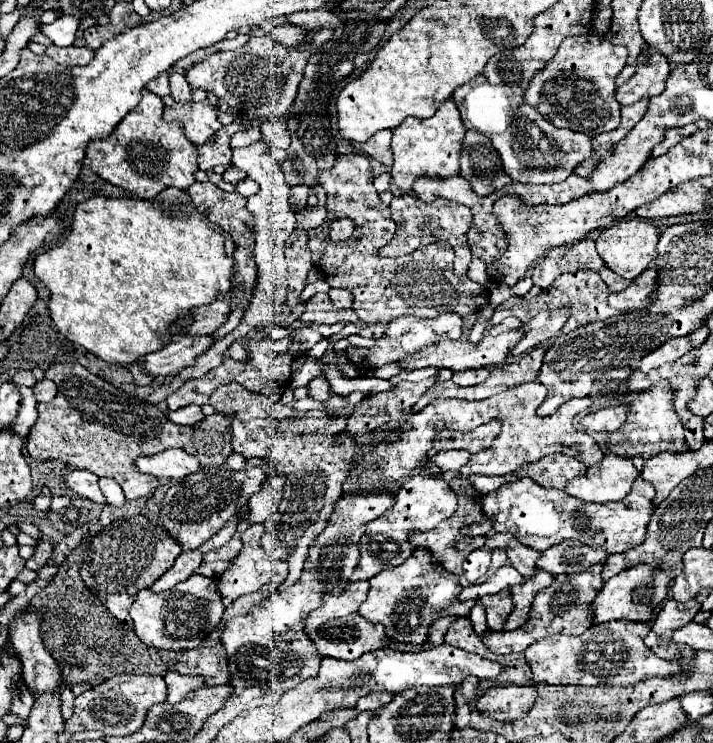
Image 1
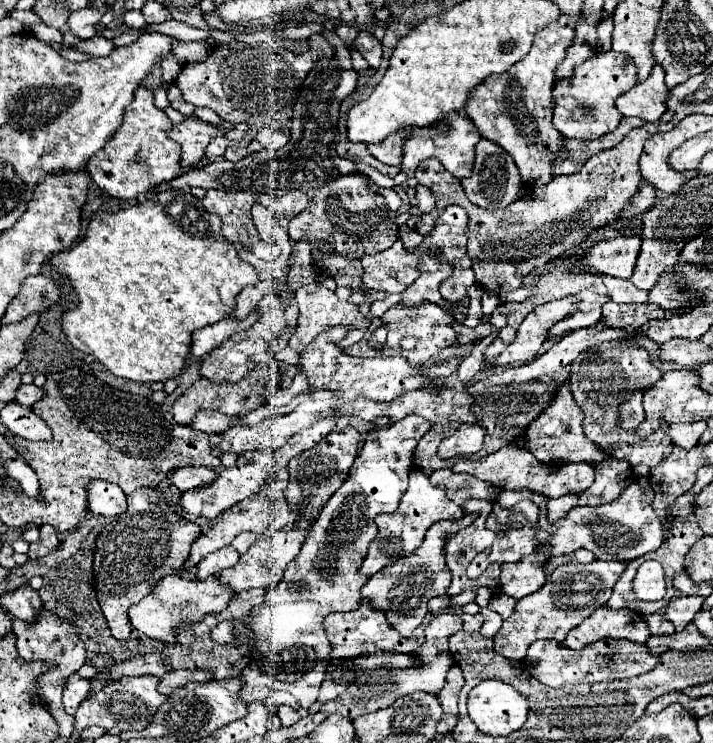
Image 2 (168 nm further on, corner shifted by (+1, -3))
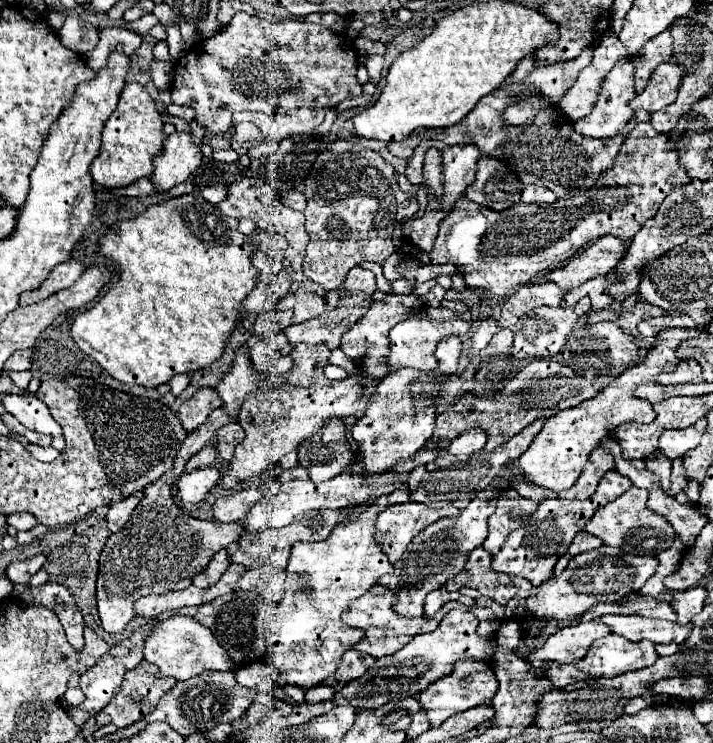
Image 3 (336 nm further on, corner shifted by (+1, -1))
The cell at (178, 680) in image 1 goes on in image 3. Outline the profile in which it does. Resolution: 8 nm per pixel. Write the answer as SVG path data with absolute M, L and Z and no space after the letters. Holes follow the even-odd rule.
M174 614L168 620L160 622L154 634L144 644L144 660L158 666L158 676L188 680L206 670L234 670L236 666L228 660L226 650L216 642L208 626L192 616Z

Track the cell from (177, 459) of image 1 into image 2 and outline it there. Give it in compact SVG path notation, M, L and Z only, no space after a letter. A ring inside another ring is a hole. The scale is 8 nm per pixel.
M184 466L184 468L174 470L174 474L172 474L172 482L180 492L210 486L210 484L214 484L216 478L218 478L218 474L212 468L202 468L202 466L194 466L194 468Z

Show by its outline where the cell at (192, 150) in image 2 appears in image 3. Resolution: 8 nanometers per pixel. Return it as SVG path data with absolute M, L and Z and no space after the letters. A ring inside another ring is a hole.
M174 132L166 136L162 152L154 158L154 174L150 180L158 192L170 190L184 182L202 164L200 146L190 132Z

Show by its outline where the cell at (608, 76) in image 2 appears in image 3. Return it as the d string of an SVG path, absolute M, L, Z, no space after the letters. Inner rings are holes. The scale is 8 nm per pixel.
M622 58L620 62L616 62L616 66L602 80L602 88L598 92L598 100L596 100L592 112L586 118L572 122L574 132L578 132L582 136L592 136L592 138L616 136L624 128L624 124L632 118L632 110L628 108L628 102L634 96L636 96L636 92L634 92L634 66L628 58Z

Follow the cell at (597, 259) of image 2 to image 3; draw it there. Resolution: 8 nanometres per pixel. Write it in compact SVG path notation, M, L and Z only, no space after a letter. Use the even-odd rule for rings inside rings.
M602 236L592 246L584 248L578 256L568 260L562 268L552 270L546 280L556 282L560 288L570 290L594 276L608 274L626 256L626 244L614 236Z

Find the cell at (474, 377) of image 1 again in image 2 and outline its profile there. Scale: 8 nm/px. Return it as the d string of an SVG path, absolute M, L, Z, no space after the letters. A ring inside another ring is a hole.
M495 327L488 336L476 341L471 353L459 365L457 374L460 381L468 383L483 368L484 353L499 332L500 329Z

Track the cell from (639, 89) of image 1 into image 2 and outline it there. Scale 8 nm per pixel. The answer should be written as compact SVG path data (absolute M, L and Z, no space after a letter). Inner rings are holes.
M656 64L646 82L640 82L634 90L618 98L616 106L624 116L638 116L646 122L658 122L666 112L668 94L670 90L664 84L664 70Z

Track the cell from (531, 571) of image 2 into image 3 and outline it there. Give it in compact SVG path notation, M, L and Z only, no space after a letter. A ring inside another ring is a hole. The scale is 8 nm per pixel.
M606 472L606 476L602 476L594 496L590 496L588 500L560 500L560 498L548 498L544 502L540 502L538 510L532 514L530 522L524 528L514 530L506 542L502 544L500 552L492 556L492 568L496 572L504 572L508 576L522 576L528 582L532 582L532 586L540 586L544 580L548 580L552 576L552 568L558 562L558 558L566 552L566 548L570 546L572 538L586 526L588 518L602 506L606 506L608 502L616 500L620 494L624 494L632 484L628 482L626 476L618 474L618 472Z

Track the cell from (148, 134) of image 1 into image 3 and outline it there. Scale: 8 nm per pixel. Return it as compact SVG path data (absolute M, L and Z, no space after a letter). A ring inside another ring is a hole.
M126 84L114 114L104 124L100 154L90 164L94 182L104 188L124 188L138 178L150 176L154 172L154 156L160 152L164 138L164 122L148 90L140 84Z

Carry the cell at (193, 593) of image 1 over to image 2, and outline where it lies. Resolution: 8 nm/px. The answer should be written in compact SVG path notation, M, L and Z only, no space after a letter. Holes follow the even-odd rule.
M166 576L160 582L160 586L154 590L154 594L148 594L138 604L130 606L128 614L130 614L132 626L138 632L142 632L154 640L160 640L160 642L174 642L176 628L180 624L184 624L184 622L194 624L194 622L200 622L210 612L220 612L230 602L232 596L234 596L232 588L224 586L218 576L210 576L210 578L206 578L206 582Z

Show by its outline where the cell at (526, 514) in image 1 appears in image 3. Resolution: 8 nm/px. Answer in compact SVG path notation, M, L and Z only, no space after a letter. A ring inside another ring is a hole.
M632 486L630 492L626 492L626 496L620 496L618 500L606 504L606 508L600 508L588 520L584 532L598 536L604 542L604 546L620 548L630 554L652 554L652 556L658 554L660 550L668 548L674 542L676 532L662 516L646 508L646 500L648 500L648 492L644 488Z

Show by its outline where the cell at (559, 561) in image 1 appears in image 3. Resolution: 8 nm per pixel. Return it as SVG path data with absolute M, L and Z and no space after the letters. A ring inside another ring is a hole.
M580 532L576 538L574 538L574 544L570 544L570 548L568 548L568 552L566 552L566 556L562 556L560 560L558 560L558 564L556 564L556 574L576 556L576 554L580 554L580 552L586 552L586 550L594 550L594 548L600 548L602 546L602 540L600 538L596 538L596 536L590 536L590 534L584 534L584 532Z

